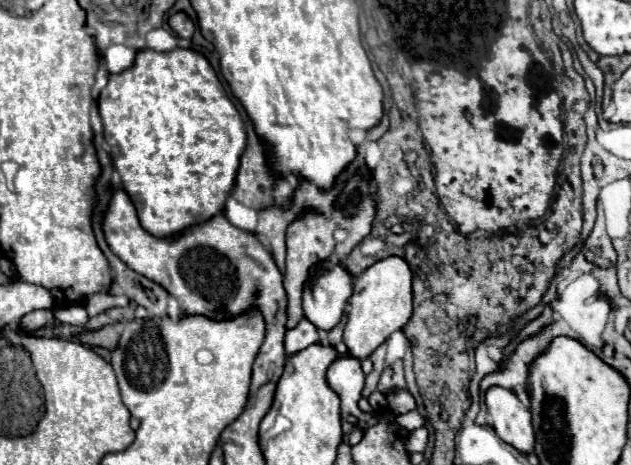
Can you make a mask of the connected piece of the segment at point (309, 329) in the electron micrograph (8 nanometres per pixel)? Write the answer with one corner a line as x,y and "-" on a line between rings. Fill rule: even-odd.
302,318
296,328
290,328
286,332
284,346
286,346
288,354
294,354
294,352
298,352
298,350
302,350
302,348
318,342
318,340
320,340
318,328
308,318

